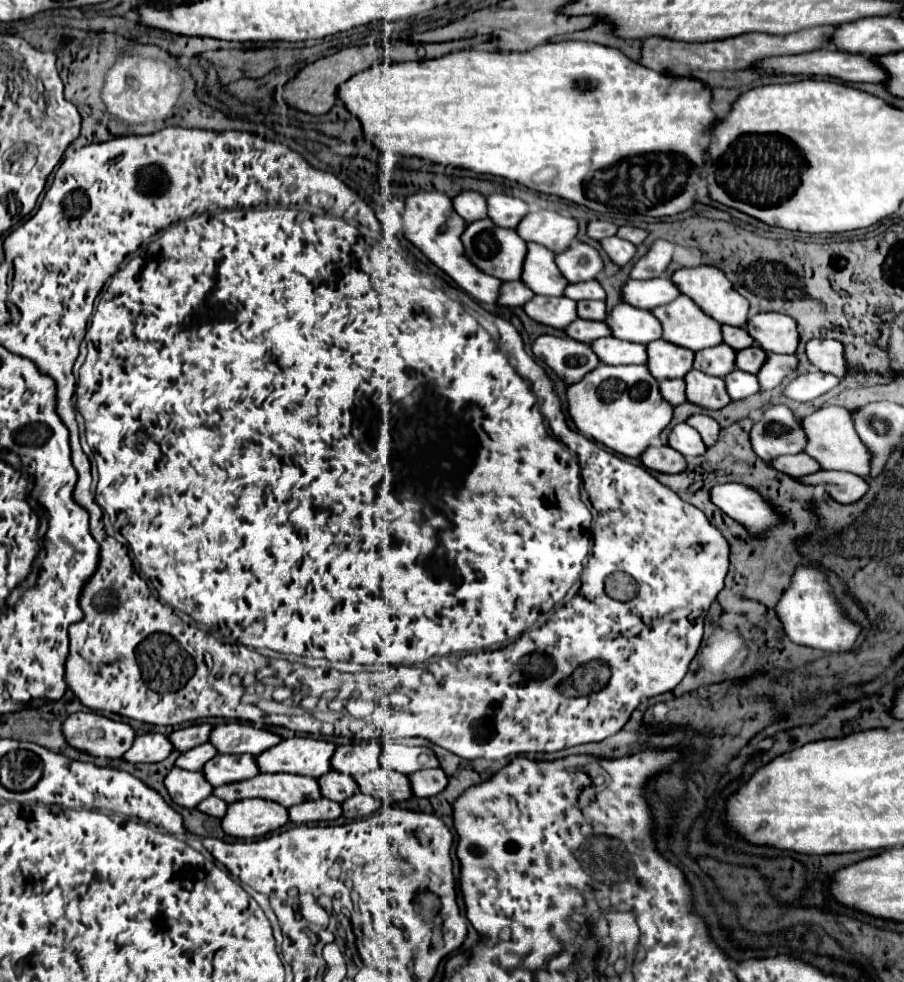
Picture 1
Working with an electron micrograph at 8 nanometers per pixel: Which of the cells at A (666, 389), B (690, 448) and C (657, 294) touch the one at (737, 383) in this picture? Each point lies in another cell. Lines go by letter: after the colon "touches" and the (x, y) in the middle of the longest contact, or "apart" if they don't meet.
A: apart
B: apart
C: apart

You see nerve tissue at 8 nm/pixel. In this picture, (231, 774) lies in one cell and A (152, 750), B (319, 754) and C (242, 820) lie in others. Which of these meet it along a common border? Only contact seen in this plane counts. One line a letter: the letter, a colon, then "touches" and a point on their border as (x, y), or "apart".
A: apart
B: touches (258, 765)
C: apart

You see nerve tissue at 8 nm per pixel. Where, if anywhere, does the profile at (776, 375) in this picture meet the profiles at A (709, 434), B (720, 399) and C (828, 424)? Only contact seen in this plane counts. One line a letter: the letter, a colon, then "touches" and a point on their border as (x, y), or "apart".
A: apart
B: apart
C: apart

